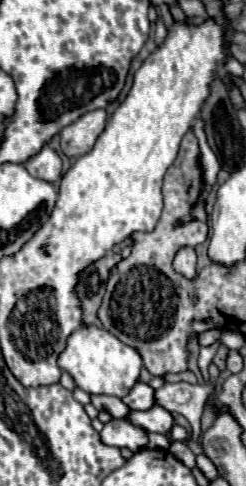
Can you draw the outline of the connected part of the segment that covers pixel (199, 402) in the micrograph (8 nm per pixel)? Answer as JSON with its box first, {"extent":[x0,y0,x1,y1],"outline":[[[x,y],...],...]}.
{"extent":[155,367,219,443],"outline":[[[217,367],[214,373],[214,385],[209,385],[209,382],[205,384],[165,383],[159,391],[155,391],[155,399],[157,399],[157,403],[161,407],[187,417],[187,421],[193,427],[191,441],[195,441],[195,443],[201,437],[199,419],[201,419],[206,401],[215,387],[215,380],[218,378],[219,373]]]}

